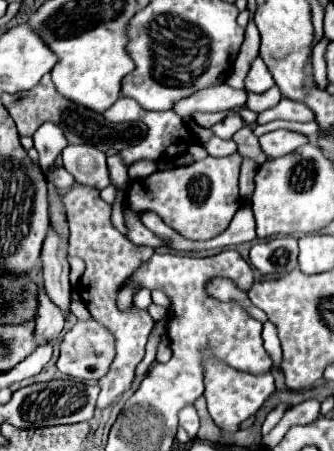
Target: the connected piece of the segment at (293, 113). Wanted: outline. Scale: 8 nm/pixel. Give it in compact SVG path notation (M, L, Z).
M281 98L281 102L269 110L263 110L259 112L257 116L257 124L267 124L271 120L295 120L295 122L311 122L315 120L313 112L301 104L301 102L295 102L295 100L289 100L289 98Z

